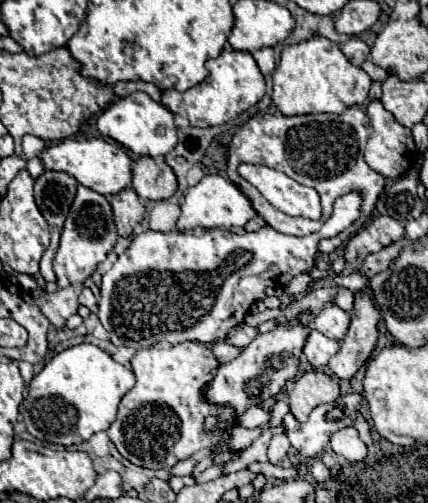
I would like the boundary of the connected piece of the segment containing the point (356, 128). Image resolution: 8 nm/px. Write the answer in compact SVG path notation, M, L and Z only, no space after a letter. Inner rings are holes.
M349 107L339 115L293 115L293 117L287 117L283 113L257 113L247 123L243 123L241 129L237 129L233 135L233 141L229 145L227 175L245 193L245 197L251 201L257 215L269 227L273 227L279 233L295 235L295 237L305 237L305 235L319 231L323 221L329 219L333 201L339 195L345 195L349 191L361 191L363 193L361 217L339 235L341 241L347 241L371 219L371 213L375 211L375 203L385 187L385 177L377 175L363 161L363 151L365 151L365 143L367 143L369 135L371 135L371 123L369 123L369 117L365 115L363 107ZM241 163L267 165L271 169L291 175L293 179L297 179L303 185L311 185L321 195L323 217L319 221L307 221L307 219L289 217L289 215L277 211L249 181L245 181L237 173L237 167Z

